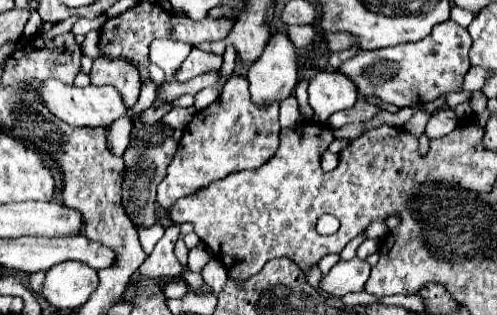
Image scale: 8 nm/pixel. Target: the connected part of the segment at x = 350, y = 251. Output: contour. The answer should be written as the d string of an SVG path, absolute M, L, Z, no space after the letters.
M356 236L356 238L354 238L354 240L352 240L352 242L350 242L342 252L340 252L340 258L342 258L342 260L352 260L352 258L356 256L358 246L360 246L360 244L362 244L362 240L365 239L365 236Z

